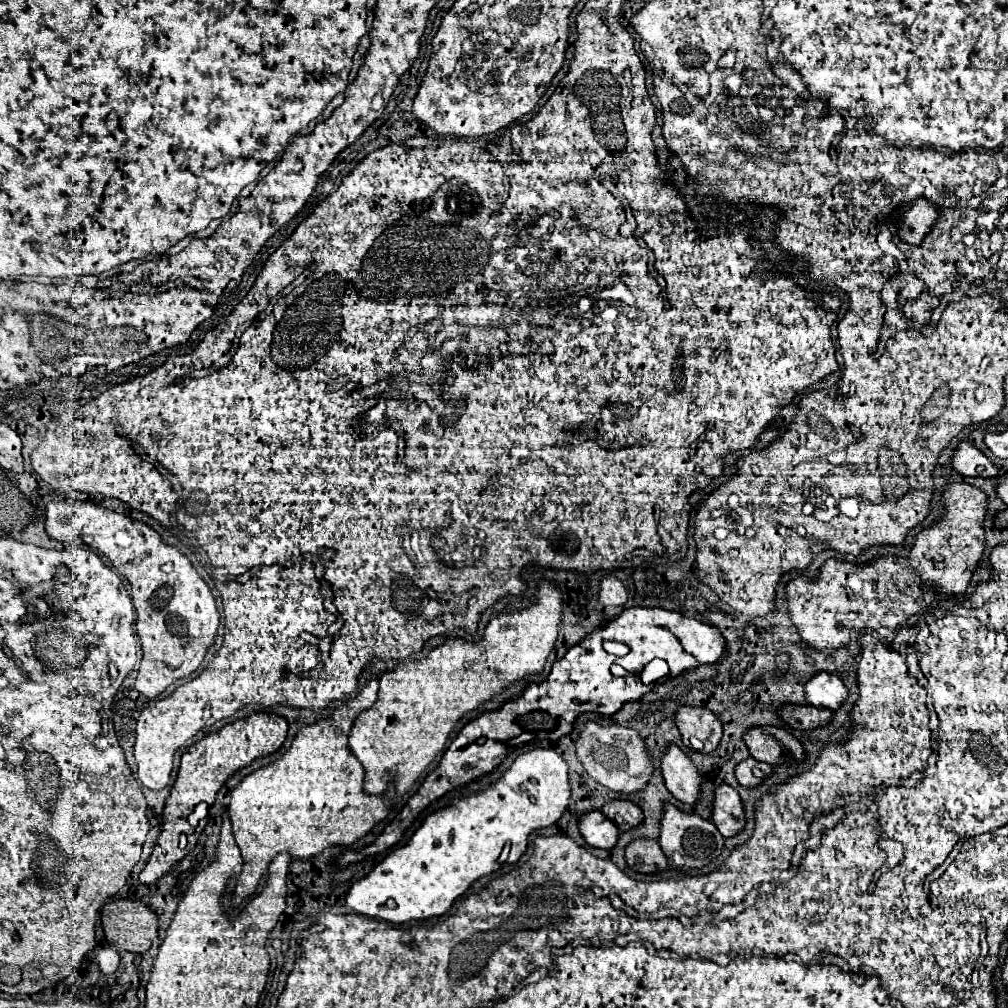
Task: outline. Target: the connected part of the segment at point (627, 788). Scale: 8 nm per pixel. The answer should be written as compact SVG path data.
M587 721L575 741L575 749L577 749L577 759L581 761L583 769L595 781L609 787L611 791L637 793L651 779L653 763L647 755L645 743L637 735L637 731L633 731L629 727L621 727L617 723L601 725L597 721Z

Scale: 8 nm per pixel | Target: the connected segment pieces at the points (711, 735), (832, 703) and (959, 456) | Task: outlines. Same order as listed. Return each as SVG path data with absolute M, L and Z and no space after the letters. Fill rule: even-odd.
M681 705L675 711L675 723L687 747L689 747L689 739L697 737L699 741L703 741L701 753L711 753L717 749L723 729L721 729L721 721L709 709Z
M819 671L805 683L805 697L809 705L815 707L827 707L831 711L839 709L839 705L847 697L847 689L839 675Z
M961 441L957 449L951 455L951 467L955 473L967 475L967 477L995 477L997 467L969 441Z

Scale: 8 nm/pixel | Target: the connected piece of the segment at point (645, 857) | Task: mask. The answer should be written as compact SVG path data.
M633 839L625 849L627 865L639 873L657 873L669 867L657 839Z

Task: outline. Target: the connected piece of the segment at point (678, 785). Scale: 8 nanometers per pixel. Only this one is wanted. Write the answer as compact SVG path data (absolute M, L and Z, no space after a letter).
M673 743L661 753L659 761L665 787L683 803L693 805L699 797L699 773L691 759Z

